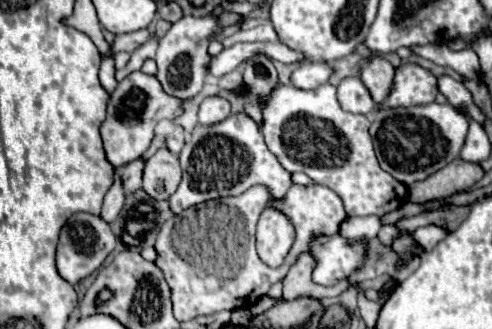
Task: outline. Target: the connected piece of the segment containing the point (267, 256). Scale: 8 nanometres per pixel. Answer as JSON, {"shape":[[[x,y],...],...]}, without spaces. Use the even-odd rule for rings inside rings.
{"shape":[[[274,208],[262,212],[256,232],[258,256],[272,268],[280,266],[294,242],[295,230],[287,216]]]}

